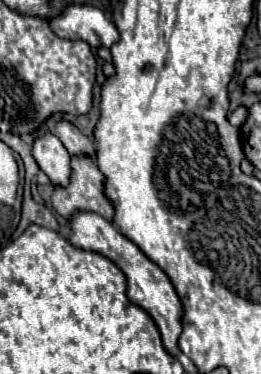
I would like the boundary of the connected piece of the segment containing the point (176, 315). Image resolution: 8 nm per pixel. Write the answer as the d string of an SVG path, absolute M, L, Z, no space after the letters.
M76 212L70 220L70 228L72 228L72 238L70 242L82 250L94 250L106 258L110 258L126 276L128 280L128 298L138 304L140 308L144 308L152 320L156 322L160 334L162 334L162 342L164 348L168 350L170 356L176 356L178 350L178 338L182 334L182 316L184 316L184 308L182 302L170 282L170 278L164 274L164 270L160 266L156 266L132 240L128 240L120 230L116 230L106 218L102 218L100 214L94 212Z

